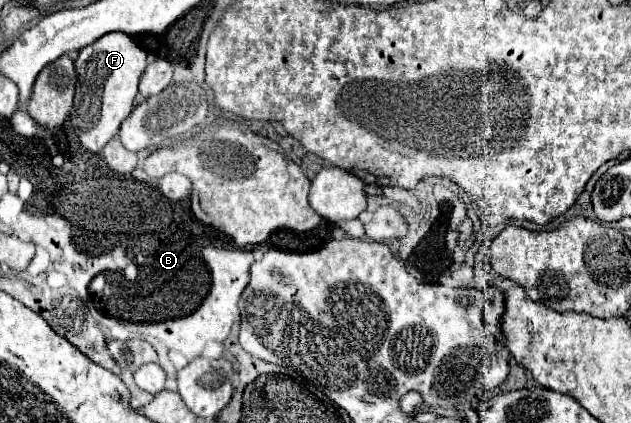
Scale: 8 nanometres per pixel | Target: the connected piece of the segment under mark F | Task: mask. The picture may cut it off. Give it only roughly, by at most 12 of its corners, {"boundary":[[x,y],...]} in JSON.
{"boundary":[[114,31],[80,49],[70,121],[98,155],[134,107],[146,51]]}

